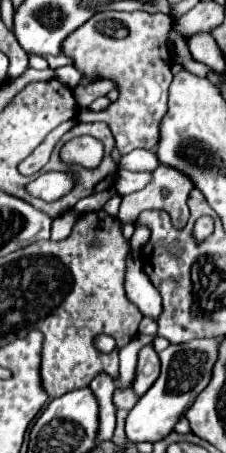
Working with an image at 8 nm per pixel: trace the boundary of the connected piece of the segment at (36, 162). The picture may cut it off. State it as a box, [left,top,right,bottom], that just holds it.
[19,123,75,175]

